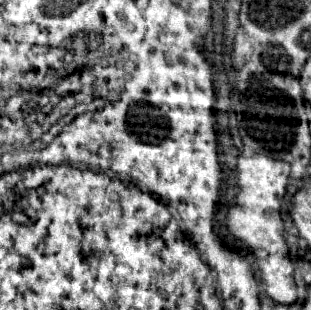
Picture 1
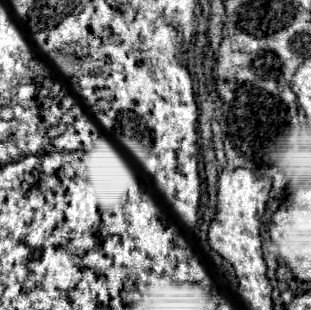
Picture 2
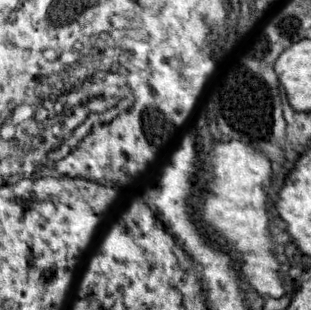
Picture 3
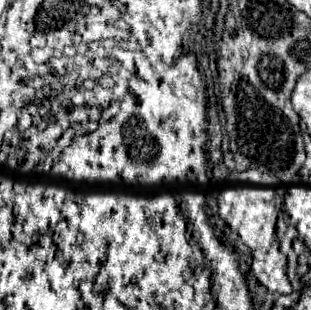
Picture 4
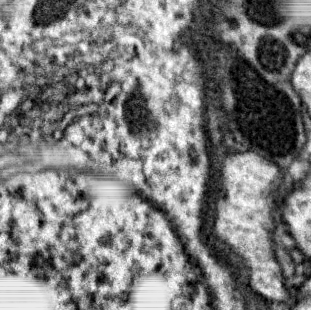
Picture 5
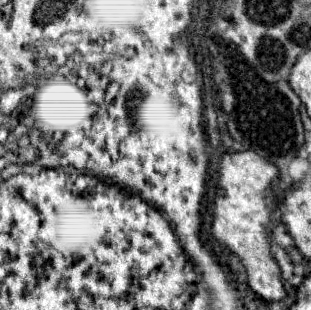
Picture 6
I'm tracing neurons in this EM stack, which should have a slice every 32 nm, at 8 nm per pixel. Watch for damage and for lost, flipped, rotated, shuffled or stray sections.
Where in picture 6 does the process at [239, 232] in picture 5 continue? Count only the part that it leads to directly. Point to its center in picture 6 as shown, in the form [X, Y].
[240, 216]

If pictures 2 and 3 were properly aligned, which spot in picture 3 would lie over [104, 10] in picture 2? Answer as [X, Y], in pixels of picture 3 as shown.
[125, 3]

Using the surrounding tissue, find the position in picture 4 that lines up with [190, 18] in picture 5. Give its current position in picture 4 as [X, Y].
[189, 25]

